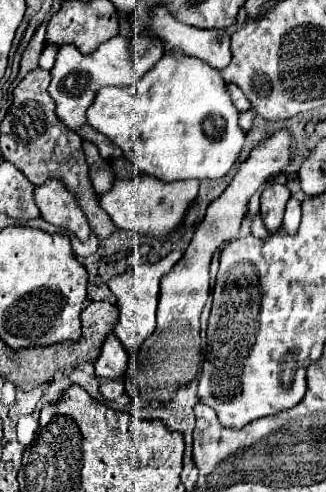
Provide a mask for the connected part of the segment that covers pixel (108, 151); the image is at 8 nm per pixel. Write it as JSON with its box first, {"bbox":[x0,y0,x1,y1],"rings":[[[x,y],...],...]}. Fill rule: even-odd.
{"bbox":[48,35,164,159],"rings":[[[116,35],[116,37],[108,39],[104,45],[100,45],[90,55],[82,55],[76,45],[62,45],[58,51],[56,63],[50,71],[52,81],[50,81],[50,89],[48,89],[52,99],[56,101],[56,113],[64,121],[64,125],[72,127],[84,141],[98,145],[100,155],[104,159],[118,159],[124,153],[110,139],[106,139],[104,133],[96,131],[94,127],[90,127],[86,123],[86,111],[94,103],[98,89],[102,89],[106,85],[132,85],[132,83],[136,83],[136,79],[140,79],[140,75],[144,75],[144,71],[148,71],[148,67],[152,67],[152,63],[156,63],[156,59],[160,59],[160,55],[164,55],[164,47],[160,41],[158,43],[152,41],[150,45],[152,47],[148,47],[142,57],[136,57],[132,37]]]}

